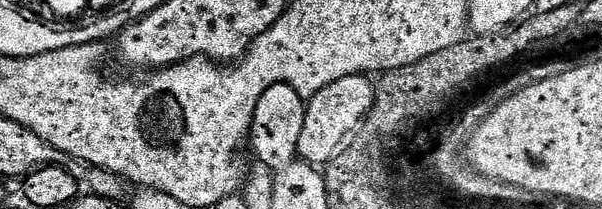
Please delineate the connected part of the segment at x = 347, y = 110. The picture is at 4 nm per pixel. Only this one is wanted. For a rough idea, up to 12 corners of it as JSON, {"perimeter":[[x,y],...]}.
{"perimeter":[[368,75],[308,101],[297,156],[325,166],[372,110]]}

